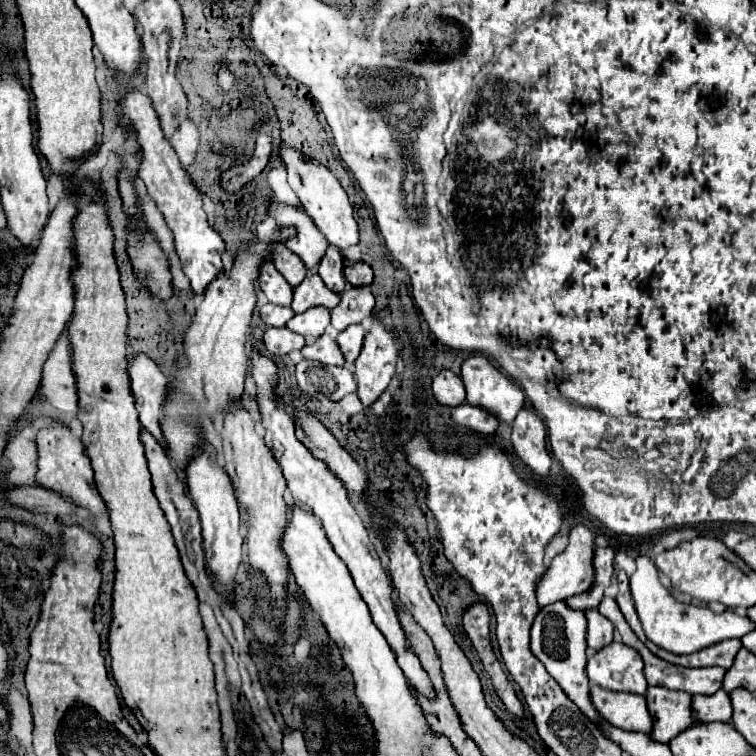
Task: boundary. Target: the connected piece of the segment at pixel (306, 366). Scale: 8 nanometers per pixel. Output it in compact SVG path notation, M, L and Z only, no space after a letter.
M303 360L297 364L295 370L297 384L303 390L303 394L311 398L335 398L341 400L345 394L351 394L357 390L355 376L339 366L327 366L321 362L309 362Z

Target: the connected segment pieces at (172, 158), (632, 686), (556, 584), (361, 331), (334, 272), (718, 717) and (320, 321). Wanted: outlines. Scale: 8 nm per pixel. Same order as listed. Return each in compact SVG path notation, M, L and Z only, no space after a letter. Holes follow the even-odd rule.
M133 90L121 102L121 120L119 124L131 122L135 126L139 144L141 144L141 164L139 164L139 180L145 184L147 194L155 200L159 212L165 216L167 226L175 236L175 250L181 260L183 274L191 282L191 290L195 296L201 296L209 282L215 280L223 272L221 256L225 252L225 242L221 234L209 224L207 214L203 210L203 194L193 184L189 172L183 168L171 144L165 140L159 118L151 106L151 98Z
M611 642L601 648L587 662L589 682L617 692L633 692L645 694L647 680L643 674L643 660L637 650L621 642Z
M579 524L579 526L575 526L571 530L567 548L553 558L553 562L549 564L549 568L545 570L545 574L539 578L539 582L535 586L535 596L537 596L537 604L539 606L547 606L551 602L565 600L569 596L575 596L579 592L589 590L589 586L593 582L593 564L591 564L591 558L593 558L593 538L595 538L595 534L587 526L583 526L583 524Z
M353 324L337 336L337 344L341 346L341 352L347 362L353 362L359 356L365 334L367 334L367 330L361 324Z
M329 246L327 254L319 262L319 276L323 278L327 288L331 288L333 292L341 292L343 290L347 280L343 276L343 258L341 258L339 248ZM331 252L335 252L335 254L331 254Z
M725 690L711 696L699 694L693 698L693 712L699 722L729 722L733 714L731 698Z
M315 306L303 314L295 314L289 322L287 328L313 340L319 338L319 334L325 332L325 328L329 326L329 310L323 306Z

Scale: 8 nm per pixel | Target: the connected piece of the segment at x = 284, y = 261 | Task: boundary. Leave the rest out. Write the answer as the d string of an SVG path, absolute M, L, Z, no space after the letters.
M271 242L271 260L291 286L297 286L305 278L303 260L297 258L297 254L293 254L291 250L287 250L287 246L283 246L281 242Z

